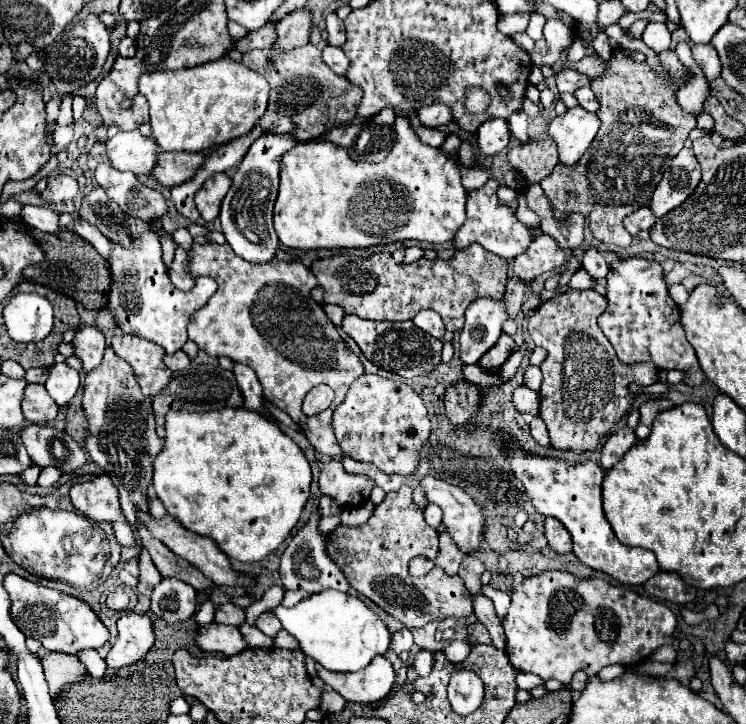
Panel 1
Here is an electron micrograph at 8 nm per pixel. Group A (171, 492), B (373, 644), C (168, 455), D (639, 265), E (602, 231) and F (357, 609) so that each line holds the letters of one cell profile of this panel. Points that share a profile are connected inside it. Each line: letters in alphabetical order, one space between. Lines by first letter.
A C
B F
D
E

